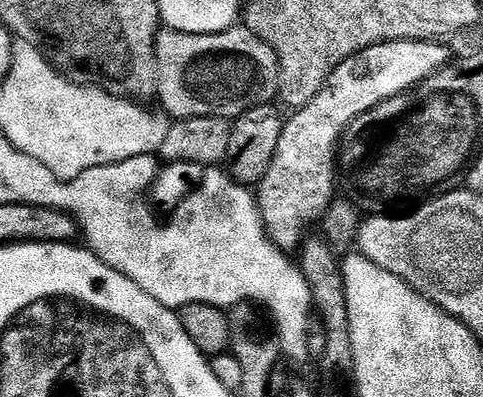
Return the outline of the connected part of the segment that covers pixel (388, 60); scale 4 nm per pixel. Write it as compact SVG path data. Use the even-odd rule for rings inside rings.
M393 40L376 46L368 46L352 58L340 62L332 74L328 74L328 82L303 108L297 109L294 116L282 125L279 145L276 146L276 158L272 158L272 166L268 166L268 174L256 185L256 203L262 224L266 228L266 237L287 254L293 253L301 245L307 235L306 224L317 225L330 203L336 199L336 185L339 183L338 149L345 137L350 123L360 114L380 106L388 98L396 98L400 94L410 92L423 84L430 76L451 63L450 52L442 42L429 40Z

